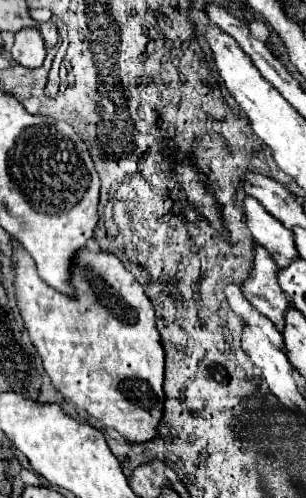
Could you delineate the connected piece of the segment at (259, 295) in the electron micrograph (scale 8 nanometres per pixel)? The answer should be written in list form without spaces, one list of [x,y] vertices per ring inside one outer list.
[[[254,244],[254,264],[250,274],[240,282],[240,290],[258,312],[268,316],[278,328],[284,328],[282,314],[288,298],[276,284],[276,268],[278,266],[266,250],[260,248],[260,244]]]

